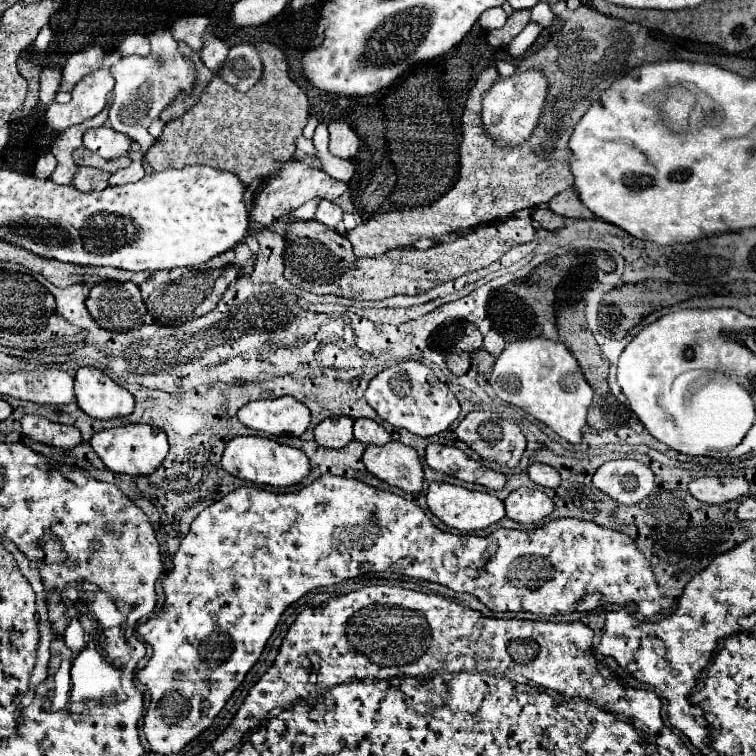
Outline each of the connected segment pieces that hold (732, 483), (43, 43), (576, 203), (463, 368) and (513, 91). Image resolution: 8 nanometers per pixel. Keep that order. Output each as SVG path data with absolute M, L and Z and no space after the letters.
M696 478L694 482L690 482L688 490L690 494L706 504L724 504L730 500L736 500L740 496L748 494L750 484L744 478Z
M44 26L42 28L34 42L36 49L40 52L44 52L48 49L49 43L53 38L53 32L50 26Z
M574 188L564 190L558 196L554 196L548 202L548 208L554 214L560 214L560 216L566 216L566 218L594 218L594 214L580 202Z
M450 352L446 356L446 364L450 368L452 374L460 376L460 374L466 374L468 368L470 368L470 356L466 352Z
M536 68L510 77L500 76L483 98L482 127L502 147L521 144L531 136L537 126L544 98L546 78Z

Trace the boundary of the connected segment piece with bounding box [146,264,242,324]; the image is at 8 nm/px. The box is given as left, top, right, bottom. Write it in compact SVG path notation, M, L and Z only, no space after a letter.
M228 264L228 266L216 268L216 270L212 270L212 268L190 270L190 272L182 274L178 280L162 284L158 290L154 290L146 300L146 308L154 316L154 320L160 324L184 324L188 320L194 320L198 316L208 314L220 302L222 292L232 282L236 282L240 272L242 272L242 268L236 264Z

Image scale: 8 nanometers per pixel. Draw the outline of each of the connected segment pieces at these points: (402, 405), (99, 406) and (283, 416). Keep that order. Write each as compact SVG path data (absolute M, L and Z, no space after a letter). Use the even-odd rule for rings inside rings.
M412 360L398 362L378 372L370 380L364 396L366 396L366 402L378 412L382 420L386 420L396 428L406 428L412 434L418 434L422 438L440 434L460 416L460 404L456 396L422 362L412 362Z
M80 366L76 370L74 392L78 406L94 418L110 420L128 416L134 410L134 396L92 366Z
M294 396L250 402L238 410L238 420L272 436L302 436L310 424L310 410Z

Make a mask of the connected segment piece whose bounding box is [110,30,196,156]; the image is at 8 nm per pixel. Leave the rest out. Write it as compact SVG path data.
M158 30L152 36L152 52L148 56L130 56L120 58L110 70L116 80L112 92L112 108L110 108L110 126L116 132L132 138L144 156L154 140L146 140L146 128L152 120L160 116L160 112L176 98L180 90L190 92L194 86L194 66L178 52L176 40L168 30Z

